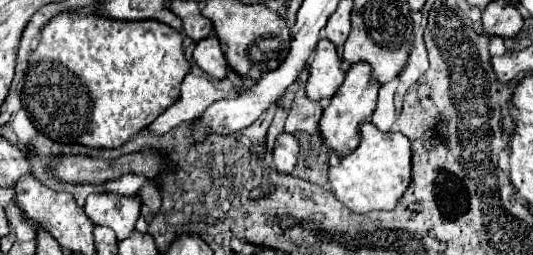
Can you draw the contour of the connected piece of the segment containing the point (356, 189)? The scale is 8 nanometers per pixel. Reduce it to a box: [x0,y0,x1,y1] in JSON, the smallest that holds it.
[328,123,412,213]

